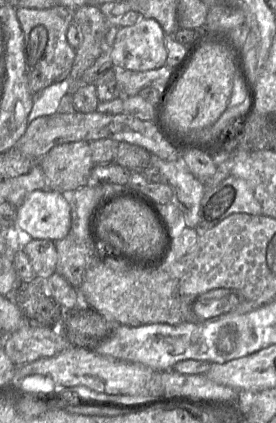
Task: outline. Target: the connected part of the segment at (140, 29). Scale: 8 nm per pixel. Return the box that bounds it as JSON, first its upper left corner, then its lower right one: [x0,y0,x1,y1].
[111,17,165,71]

